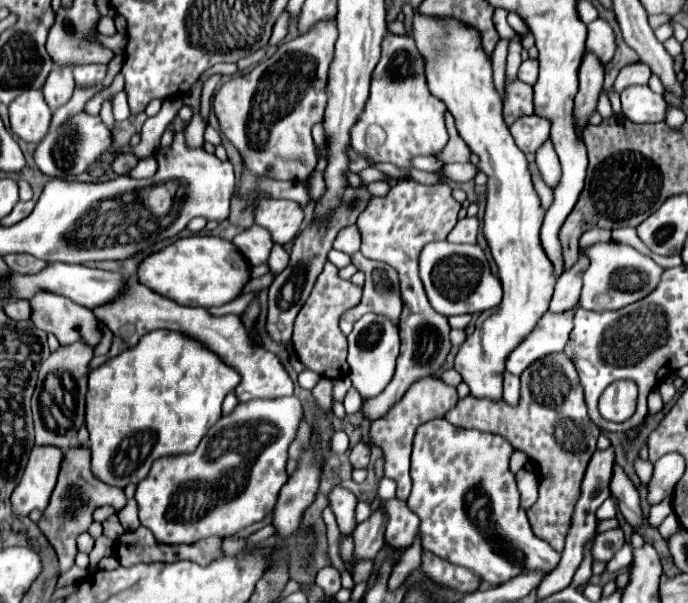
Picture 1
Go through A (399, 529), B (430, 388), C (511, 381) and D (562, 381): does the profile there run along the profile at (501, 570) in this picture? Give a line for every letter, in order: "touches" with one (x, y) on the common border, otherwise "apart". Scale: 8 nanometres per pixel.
A: touches (414, 513)
B: touches (411, 451)
C: apart
D: touches (480, 430)

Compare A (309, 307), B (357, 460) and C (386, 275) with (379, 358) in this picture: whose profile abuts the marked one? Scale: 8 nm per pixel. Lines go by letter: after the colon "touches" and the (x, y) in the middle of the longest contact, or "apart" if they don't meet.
A: touches (346, 356)
B: apart
C: touches (372, 312)

